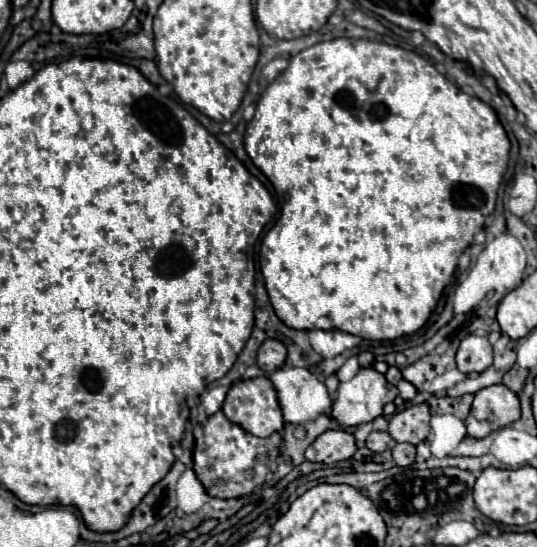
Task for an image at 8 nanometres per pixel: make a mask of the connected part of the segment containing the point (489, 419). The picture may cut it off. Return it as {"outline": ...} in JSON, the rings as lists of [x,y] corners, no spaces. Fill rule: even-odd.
{"outline":[[[492,385],[476,393],[468,415],[468,435],[482,439],[520,419],[520,401],[506,385]]]}

